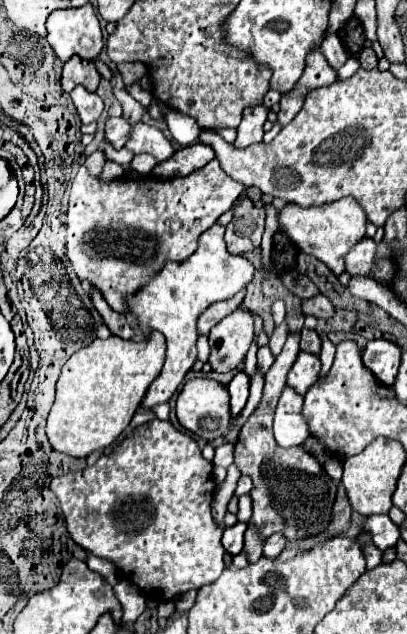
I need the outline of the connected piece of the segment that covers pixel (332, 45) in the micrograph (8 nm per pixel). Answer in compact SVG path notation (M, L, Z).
M328 34L328 36L324 38L324 42L320 44L320 52L322 52L324 58L330 62L330 66L334 66L336 70L338 70L340 66L344 66L346 60L350 58L346 46L342 44L342 40L340 40L336 34Z

